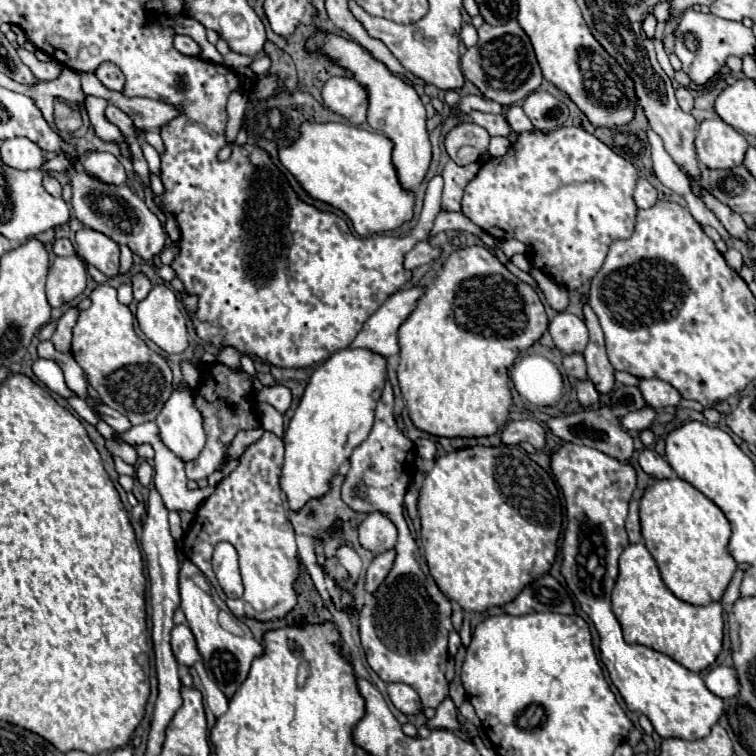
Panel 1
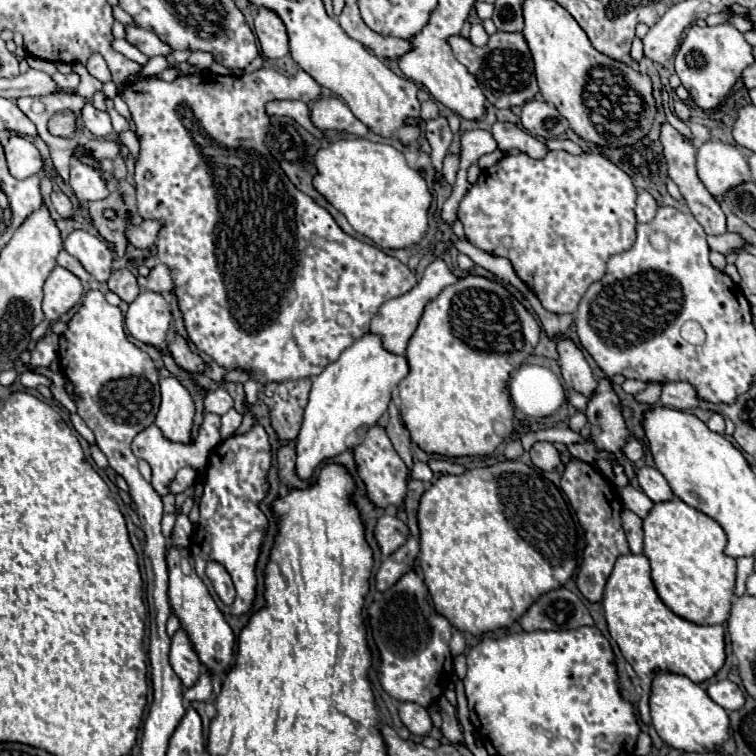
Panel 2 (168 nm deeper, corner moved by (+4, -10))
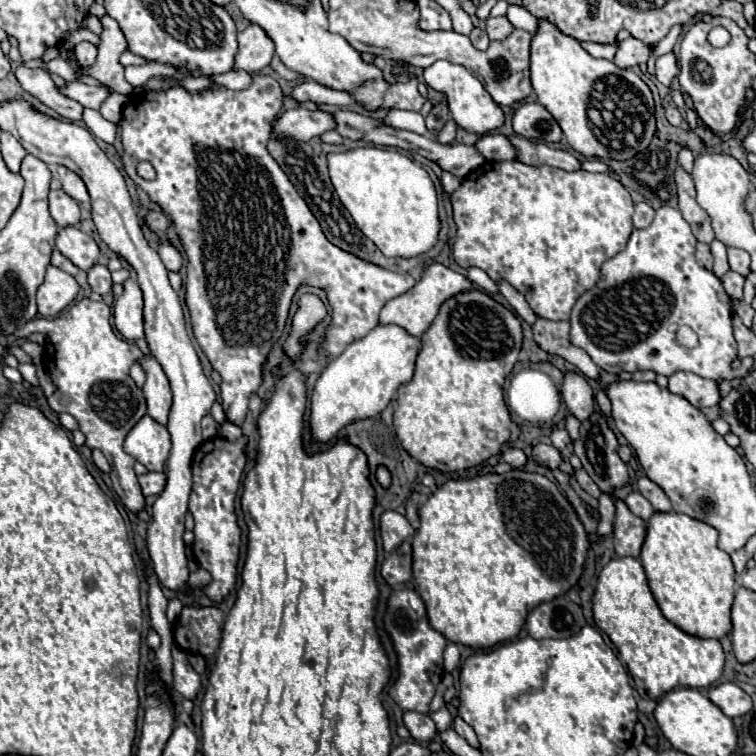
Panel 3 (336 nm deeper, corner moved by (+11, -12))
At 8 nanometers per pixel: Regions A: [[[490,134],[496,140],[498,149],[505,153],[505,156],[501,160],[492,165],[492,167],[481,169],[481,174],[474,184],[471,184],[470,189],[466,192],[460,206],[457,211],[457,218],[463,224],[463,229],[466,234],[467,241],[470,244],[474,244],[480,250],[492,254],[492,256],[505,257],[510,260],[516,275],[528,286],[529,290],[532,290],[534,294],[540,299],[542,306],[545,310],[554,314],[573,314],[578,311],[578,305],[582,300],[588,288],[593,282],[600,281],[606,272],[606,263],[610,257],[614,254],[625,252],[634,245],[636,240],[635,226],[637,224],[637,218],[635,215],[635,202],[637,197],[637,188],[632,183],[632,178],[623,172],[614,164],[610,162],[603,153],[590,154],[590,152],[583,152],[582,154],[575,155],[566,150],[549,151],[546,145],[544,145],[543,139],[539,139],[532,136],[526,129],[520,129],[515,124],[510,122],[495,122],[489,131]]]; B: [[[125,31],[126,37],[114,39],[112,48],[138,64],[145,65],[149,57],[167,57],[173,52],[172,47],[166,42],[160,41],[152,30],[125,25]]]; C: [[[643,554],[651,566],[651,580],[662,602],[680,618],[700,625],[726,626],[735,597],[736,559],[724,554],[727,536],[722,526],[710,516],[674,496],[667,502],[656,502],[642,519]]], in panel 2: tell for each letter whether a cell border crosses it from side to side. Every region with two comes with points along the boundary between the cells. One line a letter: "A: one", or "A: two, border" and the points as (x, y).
A: two, border (548, 151), (538, 158), (518, 150), (505, 153)
B: two, border (124, 38), (136, 47), (148, 57)
C: one

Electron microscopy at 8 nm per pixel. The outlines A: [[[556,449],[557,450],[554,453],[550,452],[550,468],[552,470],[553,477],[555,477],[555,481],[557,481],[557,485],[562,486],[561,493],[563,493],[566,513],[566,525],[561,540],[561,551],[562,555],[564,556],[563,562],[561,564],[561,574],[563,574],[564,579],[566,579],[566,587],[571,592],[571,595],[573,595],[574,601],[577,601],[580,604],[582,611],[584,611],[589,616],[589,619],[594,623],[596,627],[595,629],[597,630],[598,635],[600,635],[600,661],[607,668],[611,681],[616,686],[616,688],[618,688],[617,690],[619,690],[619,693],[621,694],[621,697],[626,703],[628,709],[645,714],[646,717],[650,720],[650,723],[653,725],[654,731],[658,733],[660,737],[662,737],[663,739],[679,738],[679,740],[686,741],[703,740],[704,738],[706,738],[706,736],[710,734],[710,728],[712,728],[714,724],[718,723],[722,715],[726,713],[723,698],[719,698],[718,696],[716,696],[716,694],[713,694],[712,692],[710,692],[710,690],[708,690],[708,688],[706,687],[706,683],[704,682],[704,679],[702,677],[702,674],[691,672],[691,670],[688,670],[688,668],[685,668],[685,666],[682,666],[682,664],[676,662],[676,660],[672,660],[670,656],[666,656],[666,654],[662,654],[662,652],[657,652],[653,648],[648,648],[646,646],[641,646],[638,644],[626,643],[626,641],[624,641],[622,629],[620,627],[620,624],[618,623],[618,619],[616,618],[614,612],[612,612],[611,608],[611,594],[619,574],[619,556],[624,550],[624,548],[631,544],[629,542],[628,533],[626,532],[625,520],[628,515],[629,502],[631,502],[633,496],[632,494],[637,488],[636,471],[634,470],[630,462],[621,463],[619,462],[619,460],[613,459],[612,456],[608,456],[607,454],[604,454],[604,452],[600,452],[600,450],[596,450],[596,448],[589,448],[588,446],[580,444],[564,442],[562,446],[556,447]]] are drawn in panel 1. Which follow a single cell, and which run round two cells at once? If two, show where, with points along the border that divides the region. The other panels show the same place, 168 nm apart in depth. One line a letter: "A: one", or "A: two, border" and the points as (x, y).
A: one

